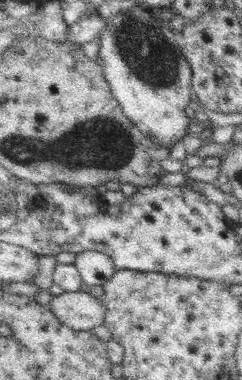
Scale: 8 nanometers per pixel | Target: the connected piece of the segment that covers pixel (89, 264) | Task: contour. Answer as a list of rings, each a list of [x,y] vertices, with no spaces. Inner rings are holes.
[[[86,250],[76,255],[76,266],[81,270],[86,285],[104,287],[118,270],[109,254]]]

